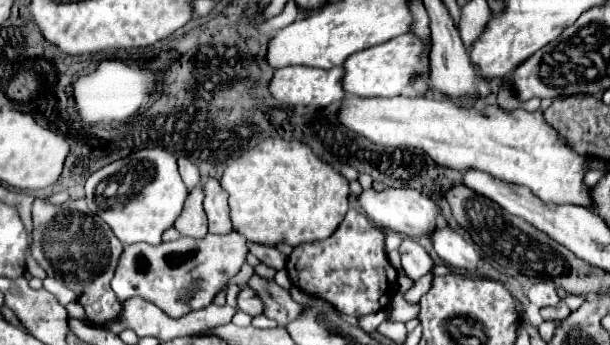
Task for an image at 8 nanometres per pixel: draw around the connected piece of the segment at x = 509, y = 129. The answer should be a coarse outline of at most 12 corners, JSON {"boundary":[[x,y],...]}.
{"boundary":[[344,97],[372,143],[594,205],[586,157],[542,111],[492,99]]}

